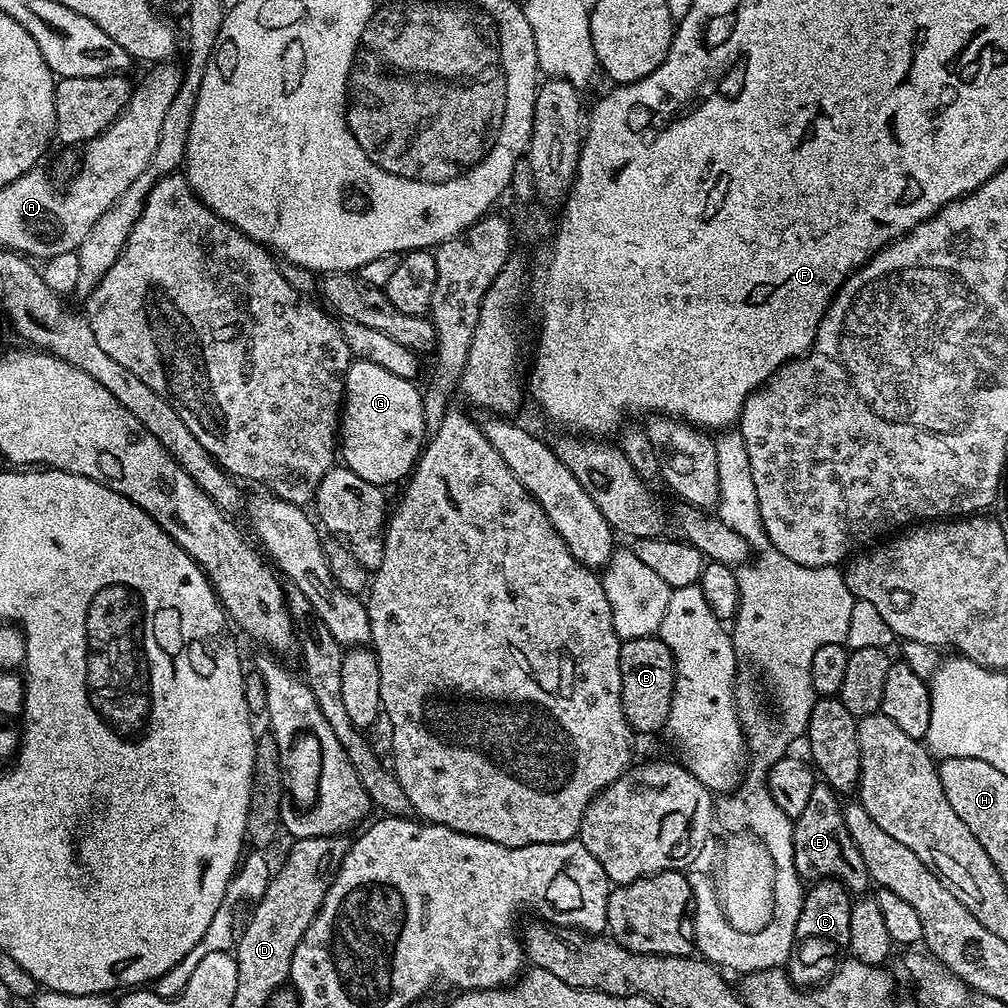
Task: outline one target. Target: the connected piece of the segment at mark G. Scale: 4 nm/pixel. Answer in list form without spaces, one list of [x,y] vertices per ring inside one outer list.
[[[353,359],[348,365],[348,372],[344,375],[344,399],[342,401],[342,419],[340,421],[340,431],[338,433],[338,452],[342,457],[343,467],[354,470],[354,474],[358,474],[358,478],[366,478],[366,482],[378,484],[381,486],[389,486],[395,480],[403,481],[405,477],[411,473],[416,467],[417,461],[420,459],[422,449],[426,444],[426,433],[424,430],[424,398],[421,389],[415,388],[416,384],[406,378],[400,378],[397,374],[392,374],[389,370],[384,370],[382,366],[376,365],[374,362]]]

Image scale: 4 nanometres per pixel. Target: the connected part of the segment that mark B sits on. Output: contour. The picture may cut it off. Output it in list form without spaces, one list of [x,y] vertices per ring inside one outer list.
[[[659,635],[625,640],[620,646],[620,669],[622,670],[622,714],[626,714],[626,722],[633,733],[656,732],[659,728],[661,731],[668,723],[676,677],[676,663],[674,654],[670,654],[670,646],[666,646],[666,642],[662,642]]]

